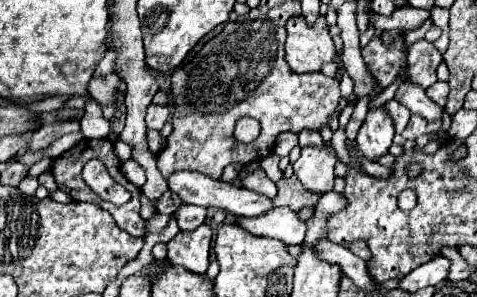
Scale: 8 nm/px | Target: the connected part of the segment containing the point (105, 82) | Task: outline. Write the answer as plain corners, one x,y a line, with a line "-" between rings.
107,74
107,76
93,76
89,82
89,94
91,98
95,98
97,102
109,104
113,100
113,94
117,92
119,86
119,78
115,74

